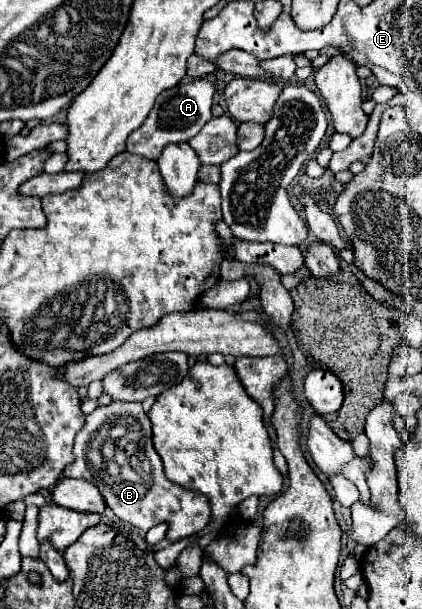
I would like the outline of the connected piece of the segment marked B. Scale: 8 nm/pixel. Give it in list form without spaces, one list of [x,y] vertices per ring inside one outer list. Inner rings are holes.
[[[110,402],[88,414],[86,424],[74,442],[74,462],[64,468],[64,476],[90,480],[104,496],[106,506],[112,508],[120,520],[142,532],[148,532],[162,522],[168,524],[170,538],[166,540],[170,542],[200,534],[212,522],[210,502],[204,494],[174,486],[164,476],[162,460],[152,446],[152,422],[138,402]],[[114,426],[124,426],[124,436]],[[118,450],[128,456],[128,466],[124,468],[130,468],[132,472],[124,472],[114,460]]]

